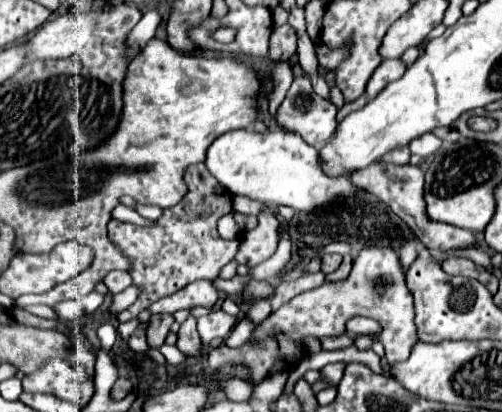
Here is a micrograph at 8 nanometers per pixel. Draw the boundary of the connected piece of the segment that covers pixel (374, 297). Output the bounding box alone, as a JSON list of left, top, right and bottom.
[209,248,419,384]

